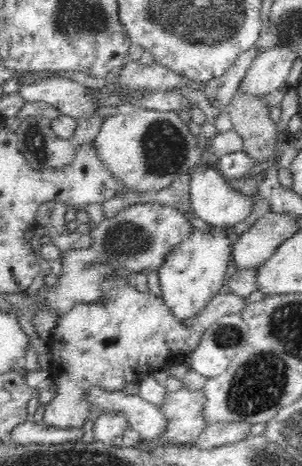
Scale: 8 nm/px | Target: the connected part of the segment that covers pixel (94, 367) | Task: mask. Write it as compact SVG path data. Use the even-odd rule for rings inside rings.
M109 277L108 283L106 285L106 289L104 290L106 293L106 304L80 304L77 305L70 313L67 313L61 320L58 321L57 325L51 331L51 336L46 341L47 347L50 349L52 353L52 359L49 366L49 371L52 373L53 377L57 379L57 384L59 387L59 394L47 407L45 407L45 411L43 413L43 423L55 426L61 429L67 428L78 428L82 425L85 425L85 421L89 419L89 415L91 415L91 411L94 409L94 402L91 401L91 393L96 389L101 389L108 393L116 393L123 392L125 389L125 385L127 383L141 383L141 381L147 377L148 375L152 375L153 371L159 371L162 367L177 365L183 363L186 357L189 356L189 353L193 351L197 345L200 343L200 337L207 328L211 325L215 324L219 321L220 318L229 316L229 315L242 315L247 307L250 305L249 301L245 299L245 297L240 297L239 295L235 295L231 291L223 291L219 293L215 298L211 305L208 306L208 309L202 314L202 317L195 322L194 325L191 325L191 328L187 328L184 325L181 325L181 322L177 321L177 318L171 314L171 310L167 308L167 305L164 303L163 299L155 298L155 295L148 292L140 292L136 289L134 285L131 285L130 288L127 285L124 285L123 281L120 281L120 277Z

